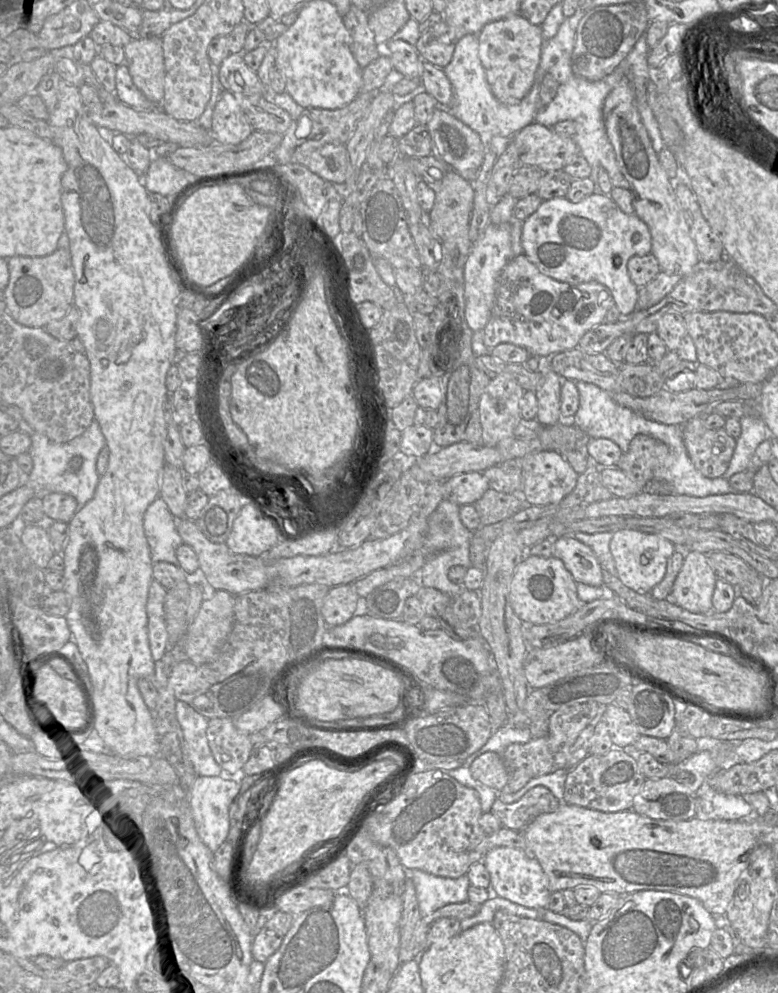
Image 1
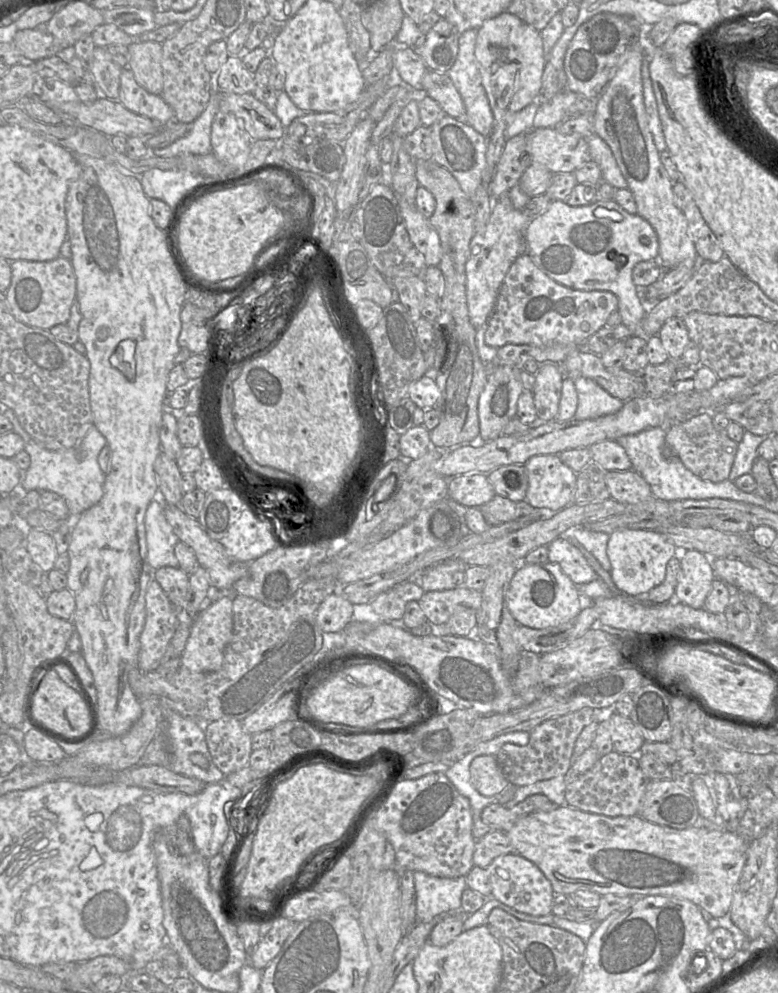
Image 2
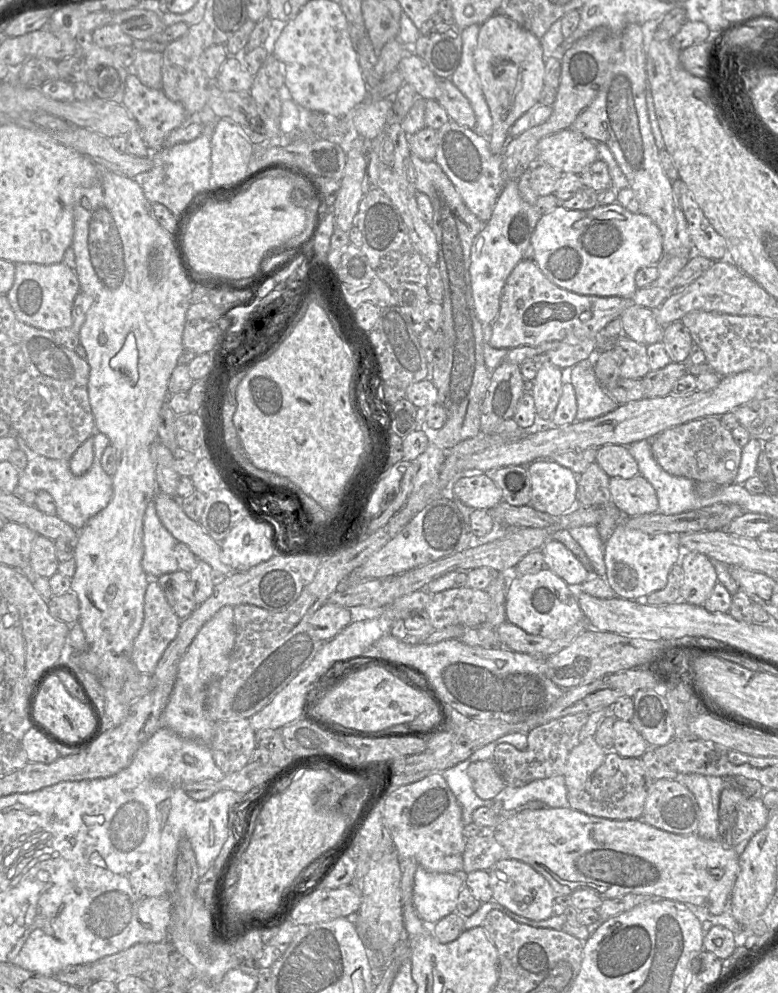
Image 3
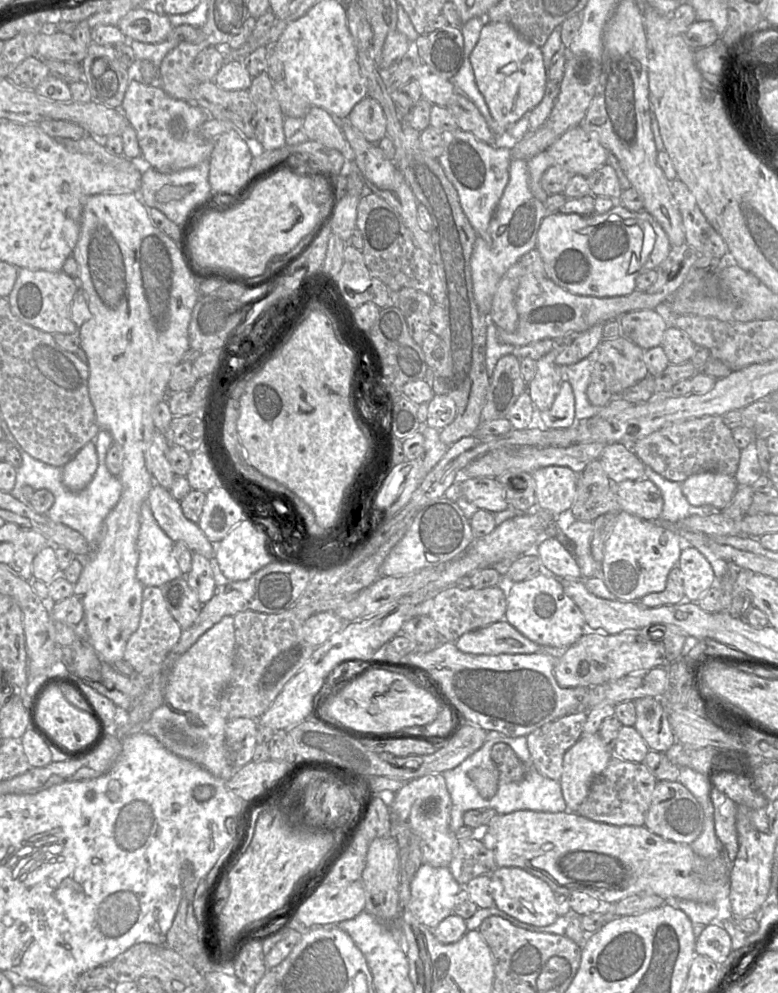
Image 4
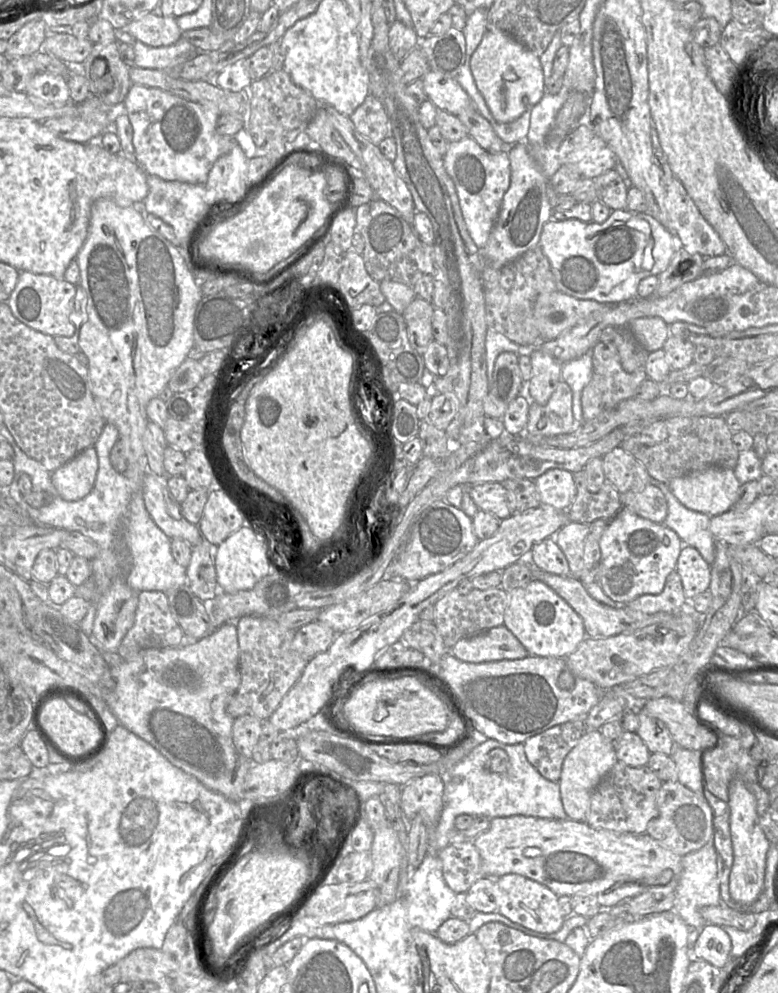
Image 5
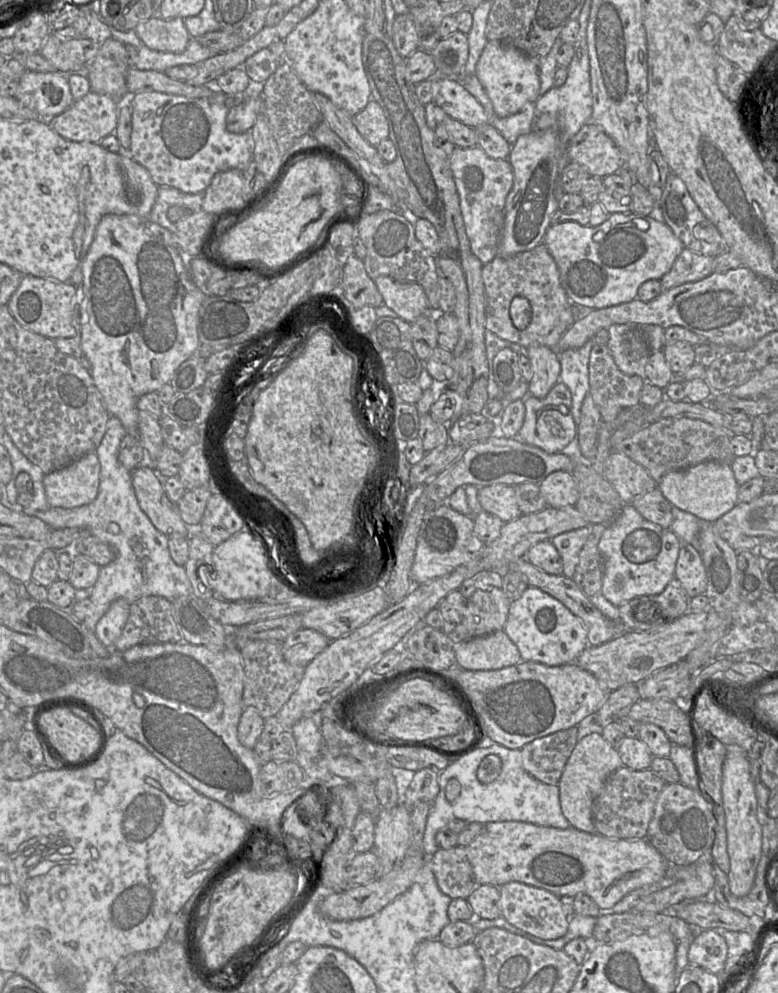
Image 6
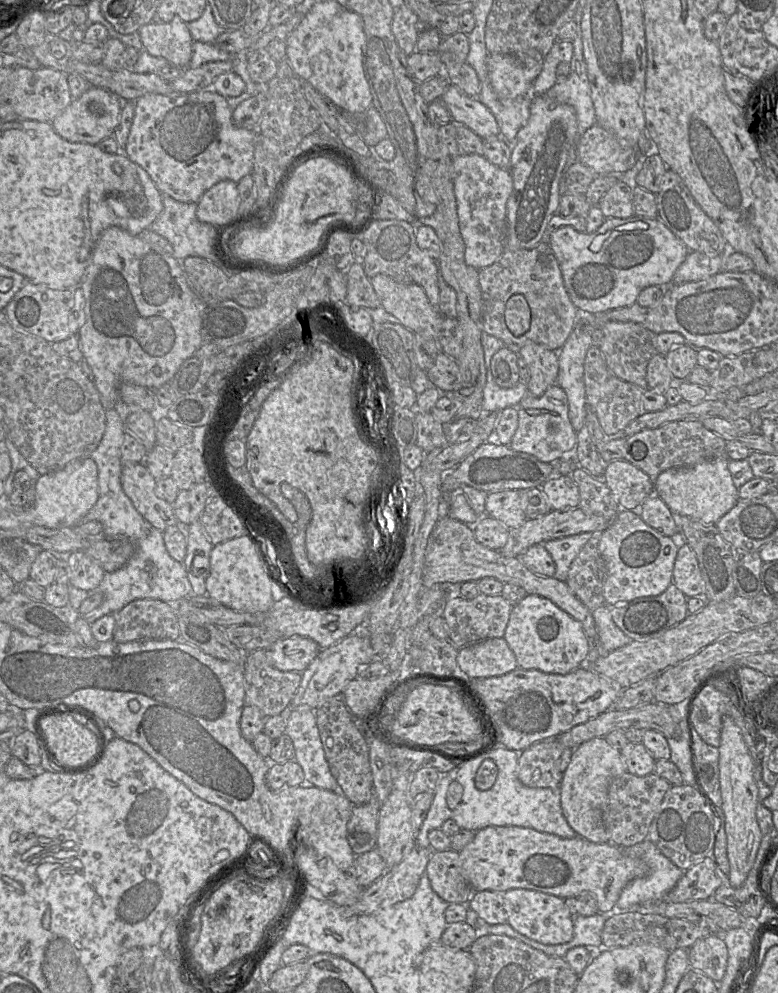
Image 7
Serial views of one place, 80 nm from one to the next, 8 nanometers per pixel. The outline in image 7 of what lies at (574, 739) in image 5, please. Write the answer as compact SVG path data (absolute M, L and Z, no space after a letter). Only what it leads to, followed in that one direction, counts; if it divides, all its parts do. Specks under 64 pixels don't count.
M547 738L518 752L519 781L529 788L560 786L574 750L561 745L556 738Z

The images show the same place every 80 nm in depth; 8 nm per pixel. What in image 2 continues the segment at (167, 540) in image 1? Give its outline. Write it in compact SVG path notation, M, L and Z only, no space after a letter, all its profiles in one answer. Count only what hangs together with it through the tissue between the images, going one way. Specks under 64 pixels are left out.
M160 498L153 500L145 515L147 562L152 571L162 567L180 568L174 554L179 542L165 517L165 504Z

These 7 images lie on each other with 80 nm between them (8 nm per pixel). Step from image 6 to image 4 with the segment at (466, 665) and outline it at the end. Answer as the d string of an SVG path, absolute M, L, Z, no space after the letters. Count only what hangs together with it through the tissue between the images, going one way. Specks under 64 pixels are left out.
M505 619L463 634L455 645L461 652L474 655L548 654L557 659L566 649L539 645Z

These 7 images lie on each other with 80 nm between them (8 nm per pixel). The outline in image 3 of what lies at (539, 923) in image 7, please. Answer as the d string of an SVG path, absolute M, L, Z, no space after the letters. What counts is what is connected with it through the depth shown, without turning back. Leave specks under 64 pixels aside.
M506 857L488 871L494 901L515 914L535 921L546 920L554 915L555 892L545 877L529 864Z

